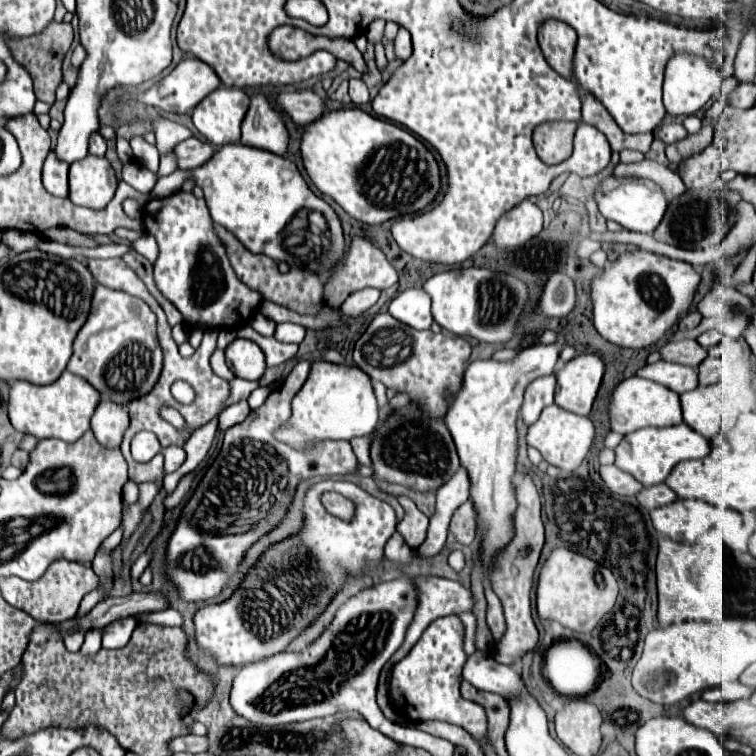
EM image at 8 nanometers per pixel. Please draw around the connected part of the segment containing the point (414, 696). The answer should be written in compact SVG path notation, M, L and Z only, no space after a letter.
M457 615L438 618L423 632L411 652L393 666L389 692L395 706L409 716L413 722L421 720L445 720L445 722L461 722L473 738L485 740L487 734L487 714L485 708L477 702L465 700L459 692L459 678L463 674L463 666L467 662L467 654L463 650L465 628Z

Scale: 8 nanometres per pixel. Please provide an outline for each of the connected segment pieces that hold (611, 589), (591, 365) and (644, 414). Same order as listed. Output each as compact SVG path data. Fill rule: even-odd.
M567 548L551 552L539 574L537 586L537 614L541 620L555 620L573 632L591 632L599 620L611 612L617 600L617 580L593 560L575 554Z
M581 354L557 372L555 404L563 410L589 416L597 398L605 364L597 354Z
M631 376L627 380L623 380L615 390L613 390L613 398L609 404L609 418L611 418L611 430L619 432L619 434L629 434L635 432L639 428L647 428L647 426L675 426L681 424L681 404L679 404L679 394L675 394L673 390L647 380L647 378L639 378L639 376Z

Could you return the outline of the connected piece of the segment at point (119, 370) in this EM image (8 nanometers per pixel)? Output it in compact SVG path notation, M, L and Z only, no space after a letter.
M97 284L89 320L75 338L67 370L85 378L103 400L127 408L131 400L137 400L155 388L163 370L163 350L157 340L157 316L141 298Z

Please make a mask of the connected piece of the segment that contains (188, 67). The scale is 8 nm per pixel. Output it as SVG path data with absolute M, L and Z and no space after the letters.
M183 58L165 78L161 78L157 84L153 84L149 90L135 94L129 100L153 106L153 108L161 108L167 112L177 112L177 114L189 114L193 112L193 108L207 98L213 90L217 90L221 86L221 80L215 76L215 70L211 66L207 66L205 62L197 60L197 58Z

